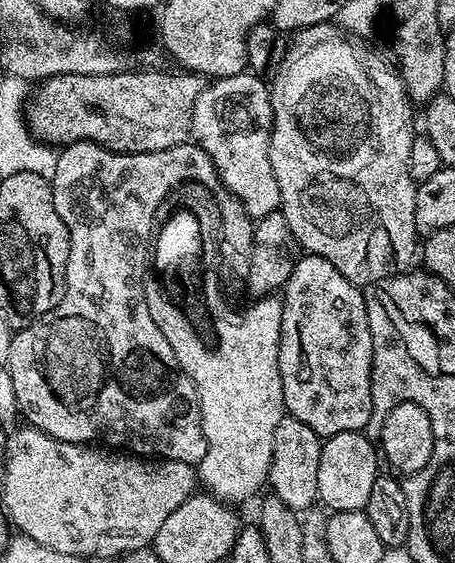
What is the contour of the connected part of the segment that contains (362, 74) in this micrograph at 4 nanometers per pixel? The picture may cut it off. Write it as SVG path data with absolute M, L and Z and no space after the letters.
M328 22L326 24L318 24L317 26L309 26L308 28L302 28L301 31L294 33L290 37L287 53L285 58L281 62L278 72L274 76L270 77L269 87L271 89L271 105L273 106L273 126L271 127L271 145L269 146L269 162L273 166L273 178L277 178L277 190L279 191L279 203L281 210L285 214L285 218L289 222L289 230L293 230L293 234L297 238L300 249L304 253L320 256L325 258L329 262L333 262L333 266L337 266L337 270L341 270L341 274L345 274L345 278L349 278L349 282L360 286L370 286L377 280L383 279L384 276L392 274L398 274L408 271L412 267L411 259L416 259L417 256L417 233L415 230L415 190L417 187L417 181L409 174L409 150L413 147L417 135L417 116L413 111L413 105L411 99L407 96L407 86L403 82L402 76L399 75L396 65L392 63L390 59L387 60L379 52L374 52L370 48L368 41L362 36L354 36L351 32L346 32L344 28L340 28L338 23Z

